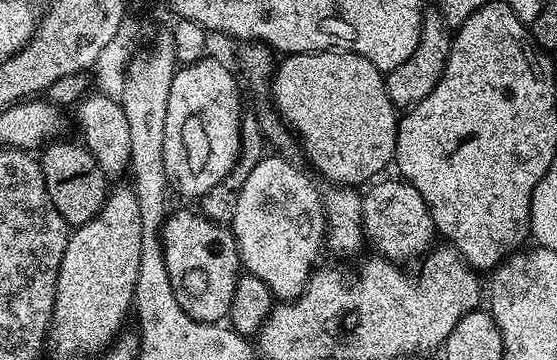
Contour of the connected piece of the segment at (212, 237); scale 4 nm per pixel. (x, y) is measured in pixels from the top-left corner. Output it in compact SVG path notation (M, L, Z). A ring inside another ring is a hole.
M197 209L176 210L162 225L162 249L166 252L166 267L168 276L172 280L172 288L176 292L176 300L180 308L184 308L188 316L192 316L192 320L221 323L230 313L232 292L236 292L236 280L240 273L238 241L234 239L233 229L216 222L209 222Z

